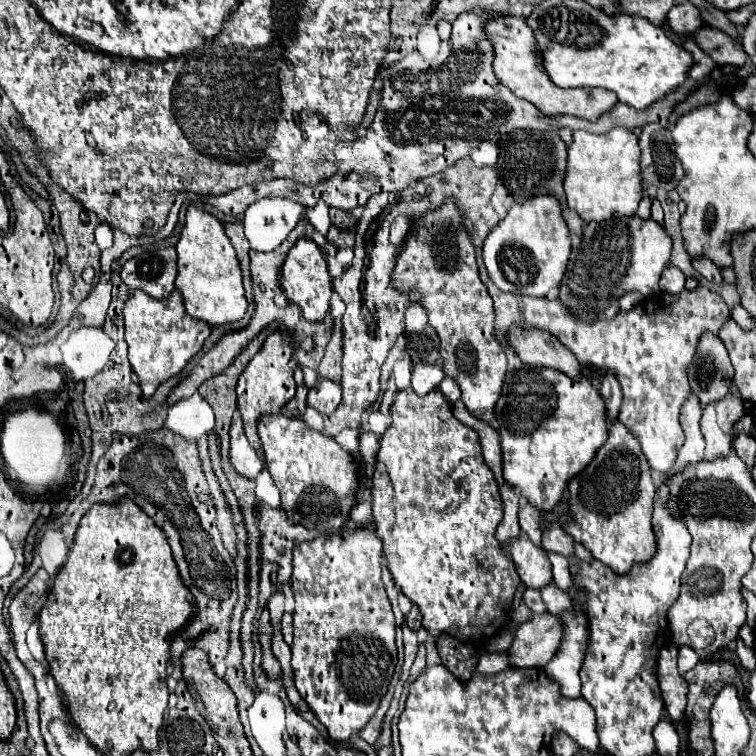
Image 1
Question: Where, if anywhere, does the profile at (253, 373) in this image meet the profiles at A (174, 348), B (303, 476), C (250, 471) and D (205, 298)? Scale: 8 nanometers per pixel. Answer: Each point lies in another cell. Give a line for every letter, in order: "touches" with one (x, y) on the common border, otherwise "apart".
A: apart
B: touches (256, 426)
C: touches (245, 432)
D: apart

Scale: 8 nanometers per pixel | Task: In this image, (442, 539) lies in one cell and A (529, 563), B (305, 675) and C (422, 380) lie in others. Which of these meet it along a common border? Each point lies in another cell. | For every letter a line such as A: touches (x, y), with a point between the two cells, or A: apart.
A: touches (513, 562)
B: touches (377, 534)
C: touches (422, 395)

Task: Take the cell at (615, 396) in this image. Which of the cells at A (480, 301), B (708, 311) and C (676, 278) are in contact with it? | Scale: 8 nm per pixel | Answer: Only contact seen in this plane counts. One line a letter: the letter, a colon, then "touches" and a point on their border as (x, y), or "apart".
A: apart
B: touches (620, 388)
C: apart

